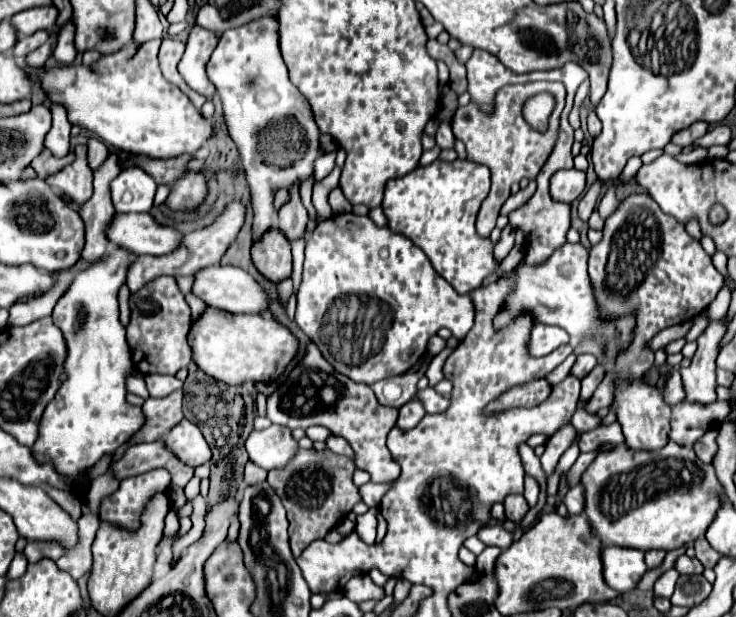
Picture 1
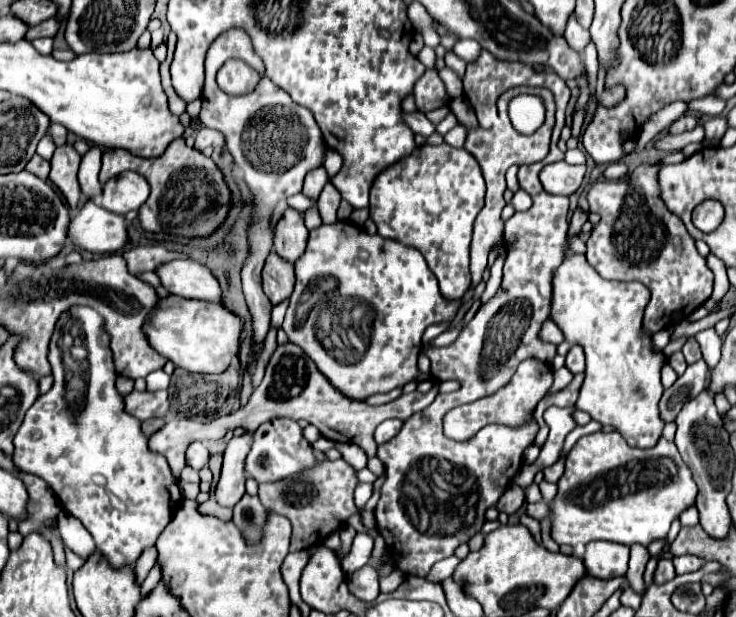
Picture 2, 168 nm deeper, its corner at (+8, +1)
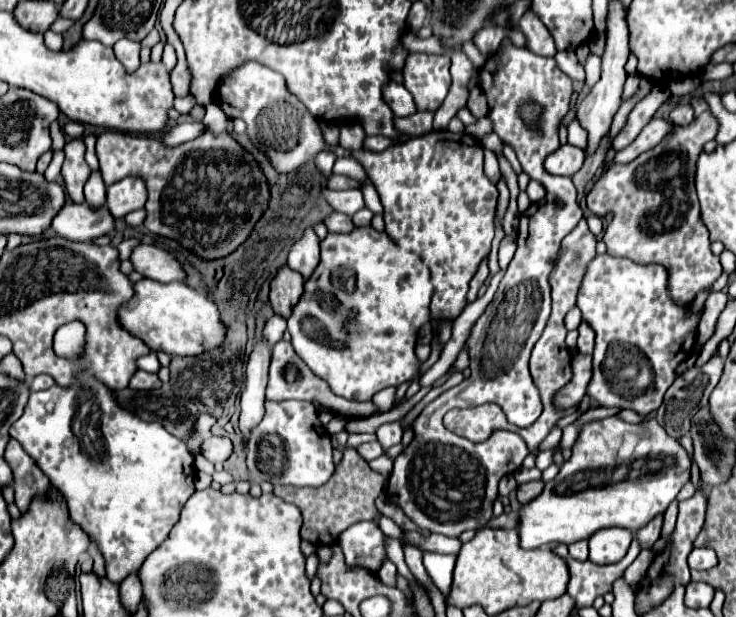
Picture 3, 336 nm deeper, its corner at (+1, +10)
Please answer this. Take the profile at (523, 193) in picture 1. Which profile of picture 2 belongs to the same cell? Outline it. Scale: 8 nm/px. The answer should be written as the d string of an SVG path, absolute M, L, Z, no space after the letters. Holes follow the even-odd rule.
M518 190L512 198L512 206L520 212L520 210L528 210L532 206L532 198L524 192L524 190Z

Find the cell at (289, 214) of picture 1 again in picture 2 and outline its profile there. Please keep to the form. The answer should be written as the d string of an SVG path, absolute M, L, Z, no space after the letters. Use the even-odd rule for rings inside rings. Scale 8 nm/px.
M288 208L282 216L282 220L276 224L276 236L274 236L274 250L280 258L288 262L296 262L308 242L308 230L304 226L304 218L298 210Z

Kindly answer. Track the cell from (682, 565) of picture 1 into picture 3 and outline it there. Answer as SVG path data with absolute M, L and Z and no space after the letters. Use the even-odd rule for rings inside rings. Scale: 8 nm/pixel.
M693 549L689 555L691 569L711 569L717 565L717 555L713 549Z

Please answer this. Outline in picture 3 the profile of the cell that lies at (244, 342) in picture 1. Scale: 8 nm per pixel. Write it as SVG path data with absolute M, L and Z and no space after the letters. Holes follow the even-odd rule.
M153 279L137 281L135 297L119 309L119 321L135 337L143 339L153 351L165 351L169 355L201 355L203 351L217 349L223 345L225 333L227 333L227 325L221 321L219 309L213 303L213 299L209 299L205 293L199 293L199 291L191 289L189 285L177 283L177 281L173 281L173 283L159 283Z

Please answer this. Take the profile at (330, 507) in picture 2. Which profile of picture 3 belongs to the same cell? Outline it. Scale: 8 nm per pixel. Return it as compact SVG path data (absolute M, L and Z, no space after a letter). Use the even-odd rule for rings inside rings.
M345 449L341 463L335 467L333 477L321 487L293 487L293 485L275 485L273 495L293 503L303 513L301 539L313 545L331 545L337 541L339 533L343 533L349 525L359 521L371 521L377 513L375 499L385 491L387 477L375 473L367 461L355 451Z

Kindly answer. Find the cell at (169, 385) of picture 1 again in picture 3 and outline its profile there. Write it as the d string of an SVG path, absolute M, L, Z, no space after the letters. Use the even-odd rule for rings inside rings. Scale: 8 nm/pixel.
M149 353L149 355L141 357L141 361L139 361L139 369L147 371L147 373L159 373L161 363L159 363L159 359L157 359L157 353Z

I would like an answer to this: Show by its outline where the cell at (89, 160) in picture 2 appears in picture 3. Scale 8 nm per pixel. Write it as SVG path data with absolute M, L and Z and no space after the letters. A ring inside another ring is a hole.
M91 171L89 181L87 181L87 185L85 185L85 201L87 201L89 205L93 205L93 207L103 205L103 203L105 203L105 191L107 191L107 187L105 187L105 183L103 183L101 173L99 173L99 171Z

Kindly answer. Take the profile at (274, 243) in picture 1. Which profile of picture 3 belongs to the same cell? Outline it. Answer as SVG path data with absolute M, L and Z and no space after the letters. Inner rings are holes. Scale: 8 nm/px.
M283 265L277 275L271 281L271 293L269 301L275 313L289 317L289 309L297 303L297 297L303 293L303 275L289 269L289 265Z

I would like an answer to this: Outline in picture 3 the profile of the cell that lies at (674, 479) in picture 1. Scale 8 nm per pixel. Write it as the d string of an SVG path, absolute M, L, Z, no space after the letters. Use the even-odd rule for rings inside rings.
M615 415L587 423L573 445L571 459L563 463L557 477L545 483L537 499L521 507L521 547L537 549L547 543L571 545L607 527L637 531L657 515L663 515L687 481L691 481L687 451L655 419L647 425L629 425ZM625 433L637 437L629 455L621 453Z

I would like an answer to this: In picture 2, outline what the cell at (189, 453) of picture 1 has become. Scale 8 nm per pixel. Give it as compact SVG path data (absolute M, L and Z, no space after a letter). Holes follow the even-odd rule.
M192 442L190 446L188 446L188 452L186 452L186 462L188 462L188 466L192 466L195 470L199 471L202 469L205 464L206 454L210 456L210 452L208 452L208 448L206 448L207 442Z

